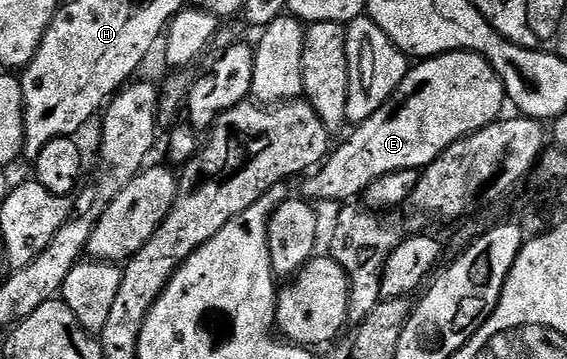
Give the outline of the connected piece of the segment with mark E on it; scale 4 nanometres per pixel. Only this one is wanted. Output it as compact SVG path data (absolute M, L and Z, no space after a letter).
M454 50L451 54L438 54L435 58L420 61L408 69L399 89L391 95L386 104L377 108L377 112L373 112L369 120L358 123L352 129L355 131L336 150L334 147L328 153L322 165L302 179L302 182L304 181L302 197L314 200L316 203L347 204L363 196L379 177L402 170L422 171L424 166L437 160L437 156L441 156L441 152L445 152L449 144L461 140L466 134L485 128L490 122L500 121L504 113L503 106L505 107L505 95L501 80L480 54L471 54L467 50Z

